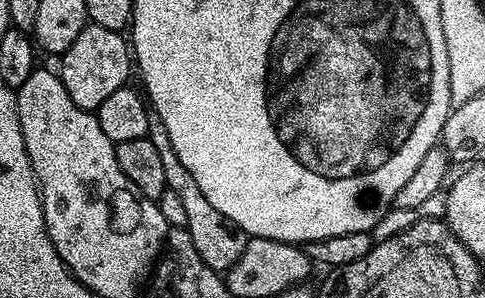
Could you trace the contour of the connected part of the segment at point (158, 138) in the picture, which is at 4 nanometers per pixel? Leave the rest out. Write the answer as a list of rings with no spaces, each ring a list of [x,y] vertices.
[[[155,123],[151,127],[148,139],[156,146],[156,150],[160,150],[160,160],[164,162],[167,188],[180,194],[180,199],[184,202],[185,213],[188,214],[186,227],[190,229],[190,240],[198,247],[200,258],[204,258],[207,266],[213,268],[215,272],[226,273],[229,268],[233,268],[238,263],[238,259],[244,254],[248,239],[246,233],[241,228],[237,228],[227,216],[220,214],[220,210],[216,210],[216,206],[212,206],[212,202],[208,202],[208,198],[204,198],[204,190],[200,190],[200,186],[196,186],[196,178],[192,178],[192,174],[188,174],[184,162],[180,162],[162,124]]]

